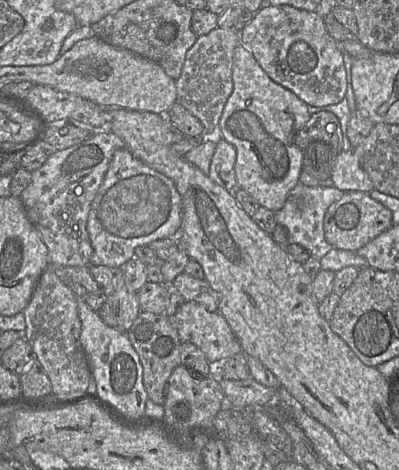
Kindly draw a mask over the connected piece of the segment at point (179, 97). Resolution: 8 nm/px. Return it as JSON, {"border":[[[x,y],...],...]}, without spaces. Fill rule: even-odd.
{"border":[[[216,27],[208,34],[198,36],[187,51],[181,75],[175,80],[176,101],[202,123],[204,130],[212,135],[220,135],[219,121],[227,99],[233,90],[232,69],[235,48],[241,44],[240,32],[234,29]]]}

